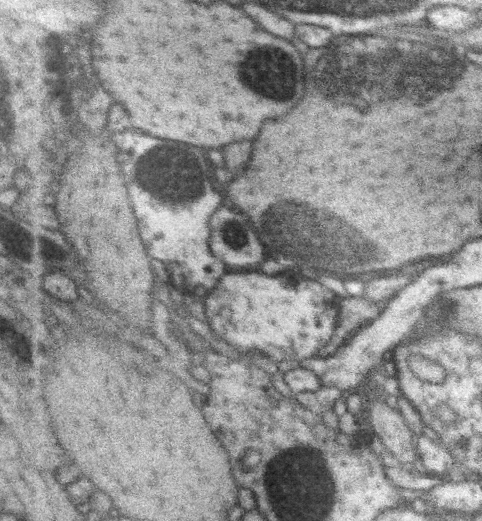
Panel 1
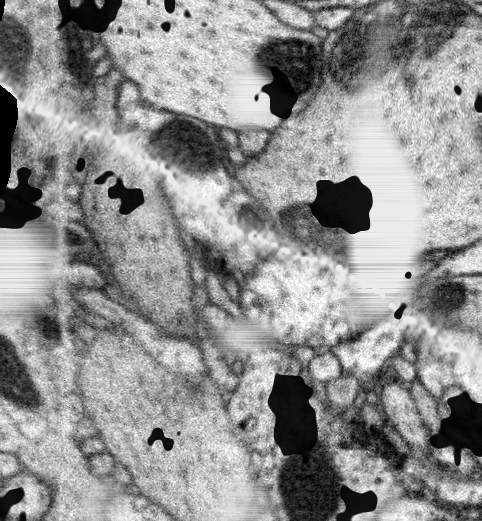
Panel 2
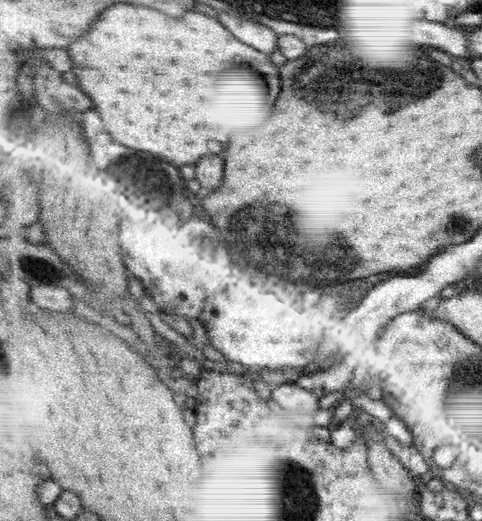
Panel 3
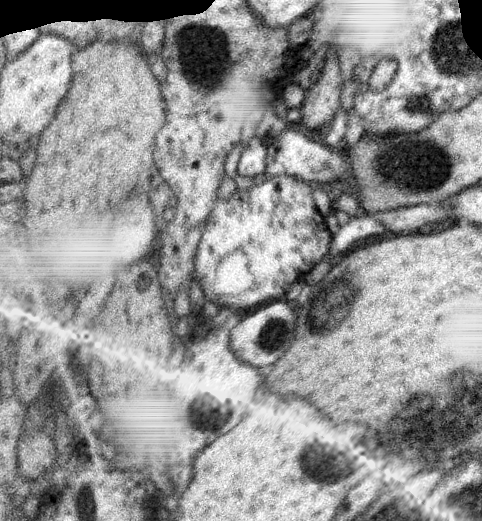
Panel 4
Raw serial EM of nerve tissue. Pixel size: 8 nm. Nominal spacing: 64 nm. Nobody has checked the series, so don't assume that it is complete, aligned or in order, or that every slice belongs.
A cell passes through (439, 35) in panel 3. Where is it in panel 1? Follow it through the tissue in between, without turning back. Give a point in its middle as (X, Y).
(453, 18)

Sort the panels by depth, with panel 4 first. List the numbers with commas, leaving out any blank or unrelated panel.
4, 2, 1, 3

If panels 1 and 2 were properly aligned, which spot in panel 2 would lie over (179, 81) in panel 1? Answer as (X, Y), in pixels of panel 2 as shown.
(196, 63)

